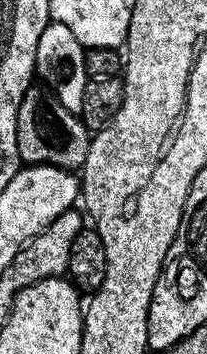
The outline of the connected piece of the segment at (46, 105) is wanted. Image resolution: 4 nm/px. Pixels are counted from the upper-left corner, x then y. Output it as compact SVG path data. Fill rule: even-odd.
M34 84L23 95L17 112L17 146L25 165L50 165L70 171L82 168L87 159L91 130L78 114L67 111L63 103L44 84Z

